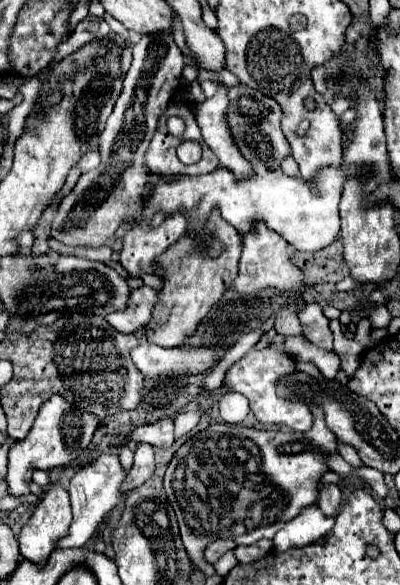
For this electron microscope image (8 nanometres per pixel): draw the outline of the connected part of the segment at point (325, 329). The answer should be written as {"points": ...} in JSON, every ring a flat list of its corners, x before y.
{"points":[[305,304,299,312,299,320,303,324,305,338,313,340,315,346,321,346,325,350,333,350,333,334,329,330,329,320,323,316,319,304]]}

